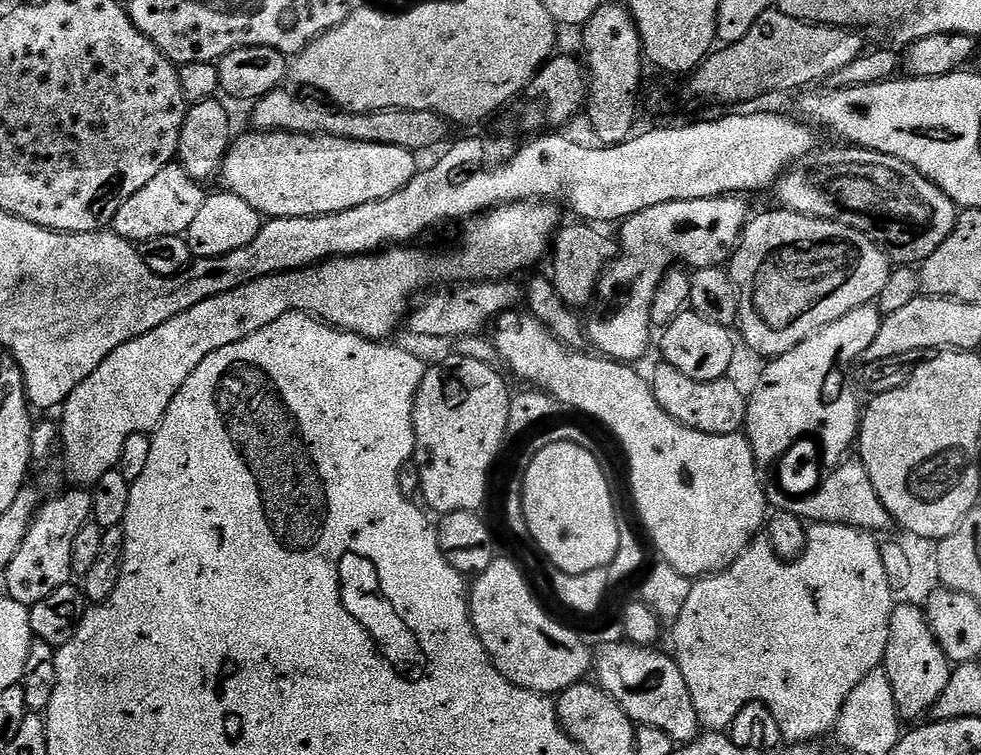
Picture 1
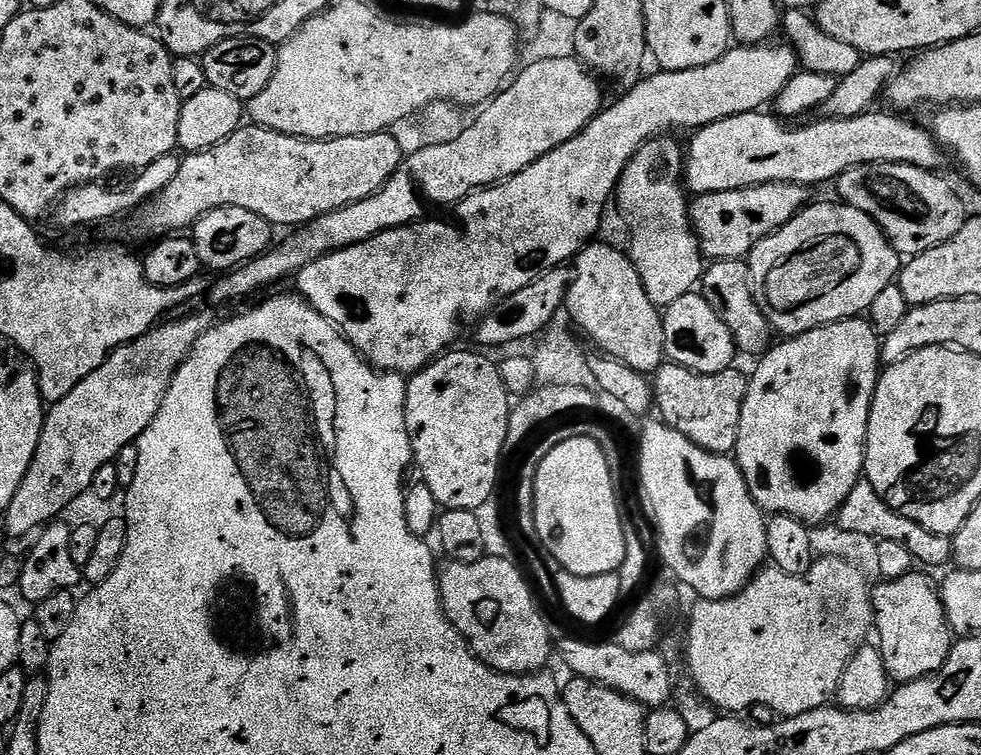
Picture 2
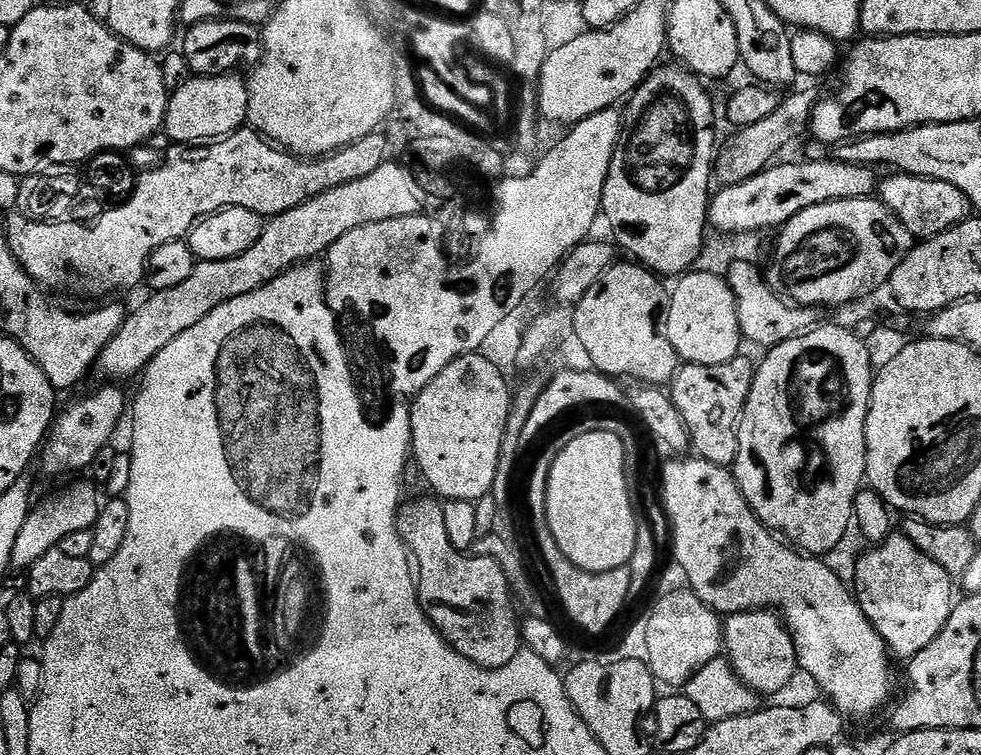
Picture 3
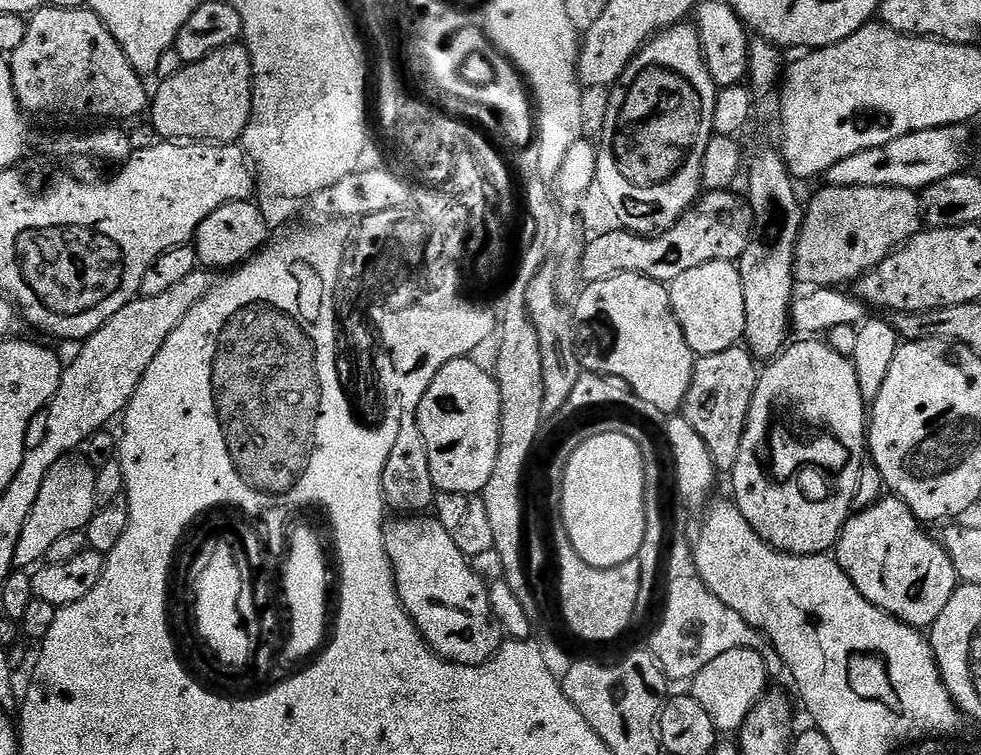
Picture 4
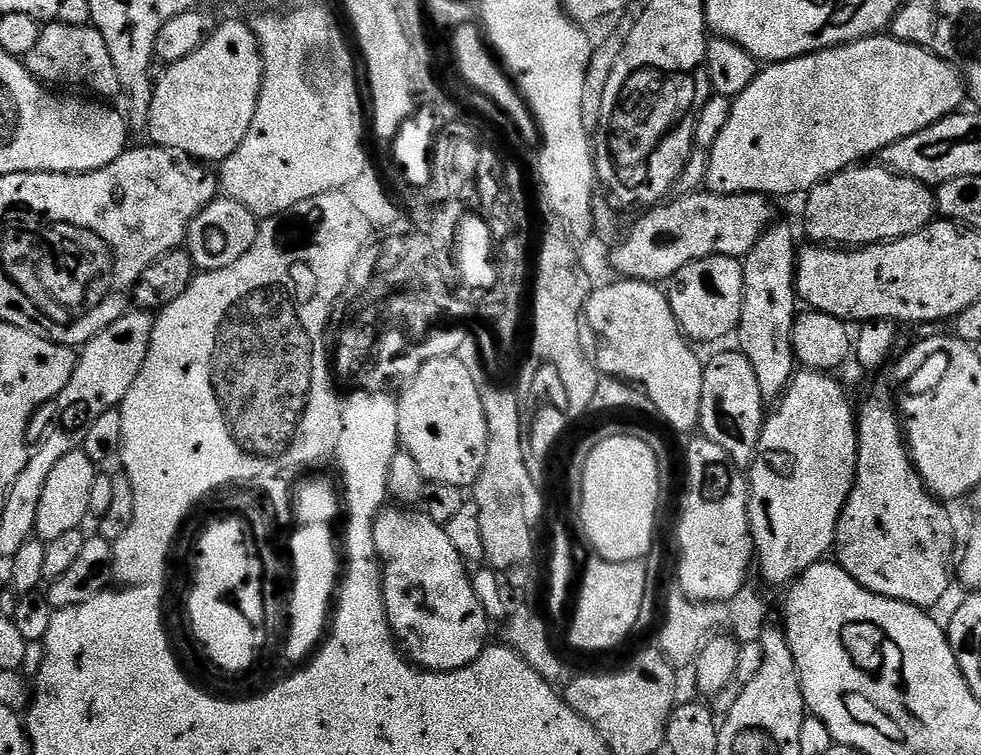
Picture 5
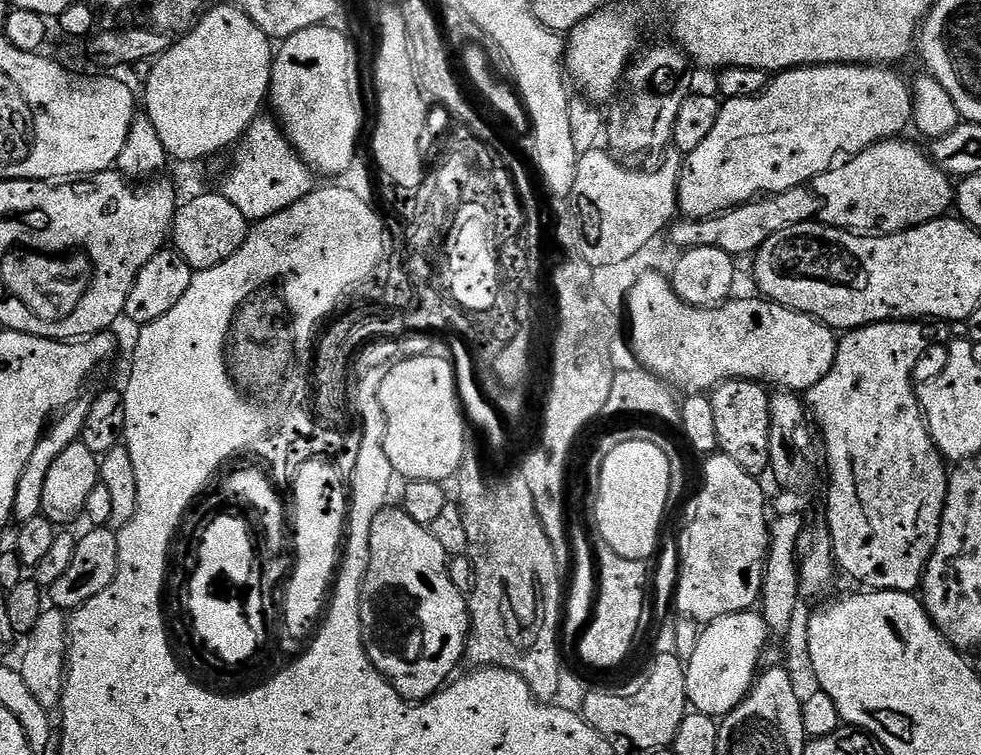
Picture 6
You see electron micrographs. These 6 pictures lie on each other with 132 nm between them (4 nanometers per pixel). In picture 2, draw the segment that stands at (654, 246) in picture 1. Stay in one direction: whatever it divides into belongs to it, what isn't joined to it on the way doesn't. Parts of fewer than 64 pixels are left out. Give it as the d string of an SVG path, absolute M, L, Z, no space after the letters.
M756 184L752 188L696 196L690 204L690 215L696 238L700 241L700 251L709 261L747 257L759 240L766 239L794 219L805 207L808 192L802 184Z

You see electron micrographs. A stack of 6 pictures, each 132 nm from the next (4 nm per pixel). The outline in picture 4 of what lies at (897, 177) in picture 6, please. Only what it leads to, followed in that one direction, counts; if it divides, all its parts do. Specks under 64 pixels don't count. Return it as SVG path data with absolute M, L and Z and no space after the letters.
M824 186L824 189L812 200L812 205L807 205L804 213L804 224L800 227L800 237L796 243L796 261L792 267L795 279L804 284L812 284L813 289L830 288L833 286L848 286L860 279L864 273L872 268L877 268L888 256L892 255L897 248L908 243L922 228L922 213L920 210L920 196L910 188L834 188Z

